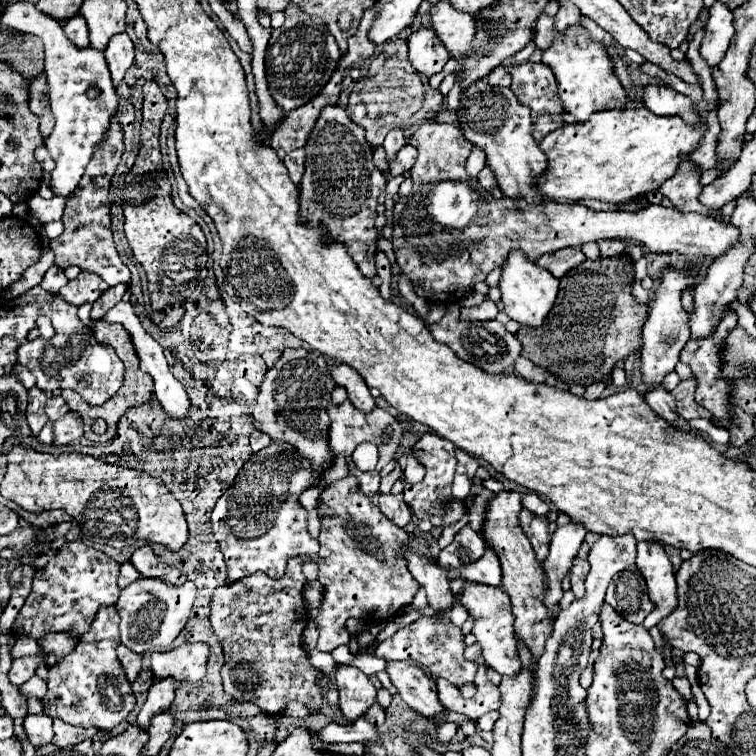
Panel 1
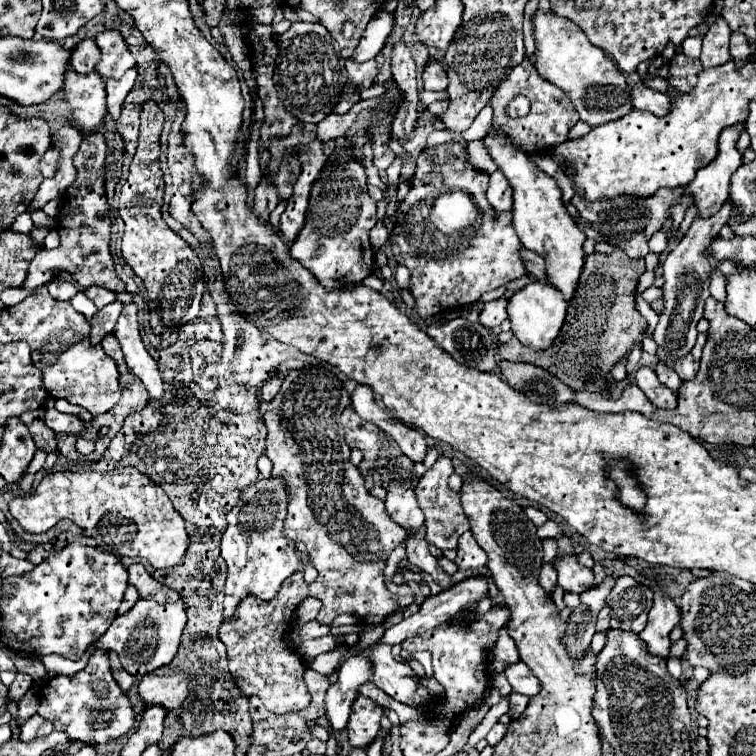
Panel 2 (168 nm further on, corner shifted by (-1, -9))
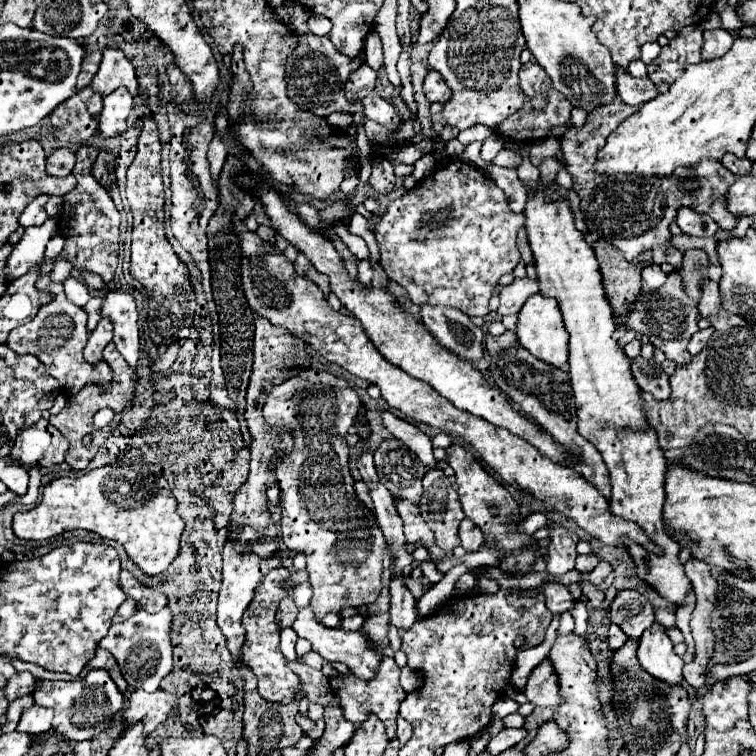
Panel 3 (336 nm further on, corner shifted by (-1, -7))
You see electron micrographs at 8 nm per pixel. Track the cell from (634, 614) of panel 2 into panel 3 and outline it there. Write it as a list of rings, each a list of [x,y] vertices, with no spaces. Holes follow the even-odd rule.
[[[622,590],[610,606],[610,620],[618,624],[630,638],[640,638],[654,624],[654,606],[636,590]]]

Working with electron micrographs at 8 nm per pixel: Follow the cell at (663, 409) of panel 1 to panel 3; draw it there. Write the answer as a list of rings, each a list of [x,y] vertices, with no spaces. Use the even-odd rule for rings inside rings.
[[[642,356],[634,358],[632,364],[632,376],[636,380],[636,384],[644,390],[650,392],[654,398],[658,400],[666,400],[670,396],[670,384],[668,384],[668,376],[662,370],[662,366],[654,360],[646,360]]]

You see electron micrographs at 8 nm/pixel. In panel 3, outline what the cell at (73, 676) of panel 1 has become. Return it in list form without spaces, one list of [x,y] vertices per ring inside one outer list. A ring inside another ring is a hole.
[[[92,670],[86,678],[72,682],[38,680],[34,688],[34,702],[54,710],[52,728],[70,740],[90,740],[110,726],[112,716],[124,706],[124,696],[104,670]]]

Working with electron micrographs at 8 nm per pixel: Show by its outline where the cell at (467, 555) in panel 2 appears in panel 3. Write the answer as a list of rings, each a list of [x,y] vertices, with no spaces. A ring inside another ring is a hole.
[[[468,518],[462,520],[458,534],[460,534],[460,540],[462,540],[462,548],[466,552],[476,552],[482,546],[482,540],[484,540],[482,530],[474,522],[470,522]]]

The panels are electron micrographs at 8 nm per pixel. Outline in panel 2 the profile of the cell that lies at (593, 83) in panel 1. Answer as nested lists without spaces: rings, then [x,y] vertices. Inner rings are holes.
[[[538,10],[534,18],[534,38],[534,66],[538,74],[568,94],[582,122],[586,122],[592,128],[602,126],[606,122],[622,118],[626,112],[634,108],[630,102],[630,86],[618,70],[618,66],[614,66],[614,60],[602,48],[592,46],[582,28],[576,26],[572,20],[556,14],[544,16]]]

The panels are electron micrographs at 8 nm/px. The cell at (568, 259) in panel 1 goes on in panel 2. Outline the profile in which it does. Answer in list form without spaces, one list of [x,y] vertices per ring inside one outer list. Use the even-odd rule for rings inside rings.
[[[530,250],[522,252],[522,260],[526,270],[536,278],[536,280],[548,280],[546,278],[546,262],[540,258],[540,254],[534,254]]]

